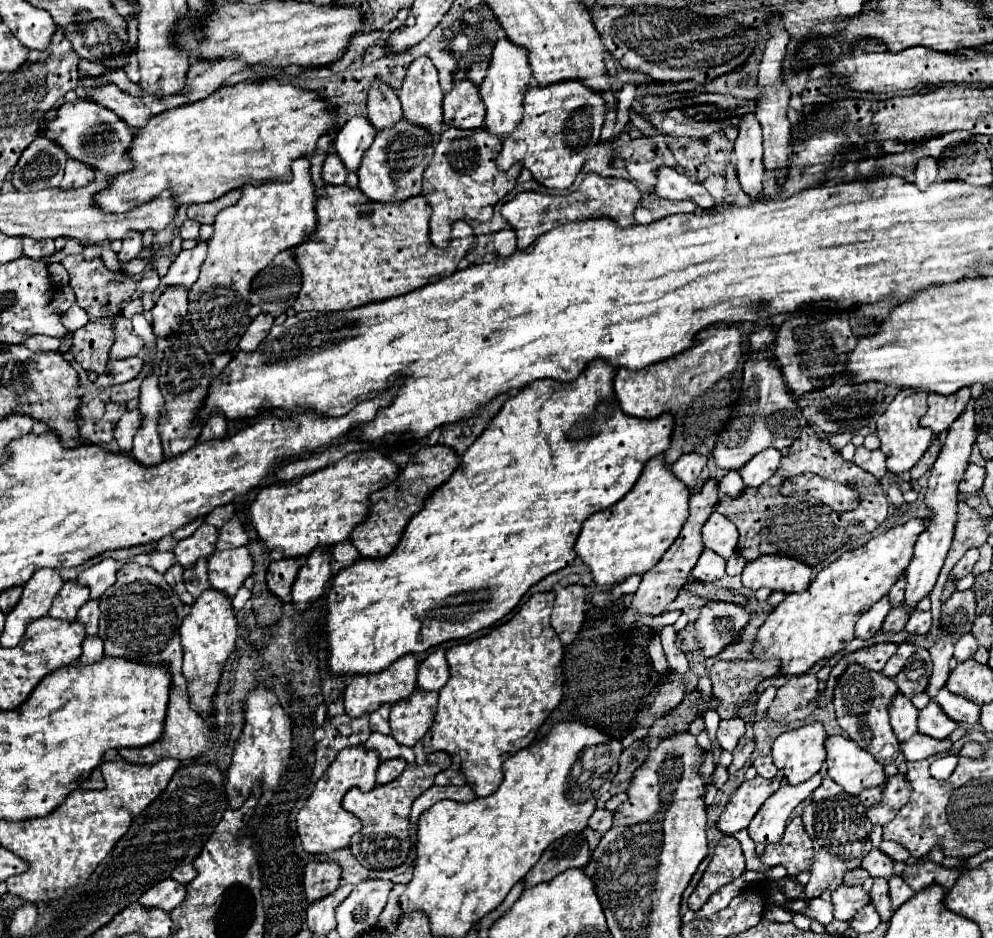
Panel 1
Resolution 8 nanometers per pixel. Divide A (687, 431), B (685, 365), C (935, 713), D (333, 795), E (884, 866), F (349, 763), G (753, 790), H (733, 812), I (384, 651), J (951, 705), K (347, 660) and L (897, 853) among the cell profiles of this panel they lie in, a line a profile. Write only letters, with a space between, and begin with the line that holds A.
A B
C
D F
E
G H
I K
J
L

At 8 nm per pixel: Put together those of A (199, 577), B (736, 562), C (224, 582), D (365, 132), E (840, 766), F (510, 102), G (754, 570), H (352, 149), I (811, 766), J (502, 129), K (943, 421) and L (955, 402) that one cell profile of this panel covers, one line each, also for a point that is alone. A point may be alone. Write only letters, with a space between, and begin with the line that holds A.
A
B
C
D H
E
F J
G
I
K L

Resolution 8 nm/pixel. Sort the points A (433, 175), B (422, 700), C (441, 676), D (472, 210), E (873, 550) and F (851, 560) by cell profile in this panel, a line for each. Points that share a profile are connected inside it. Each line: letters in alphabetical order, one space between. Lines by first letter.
A D
B
C
E F

